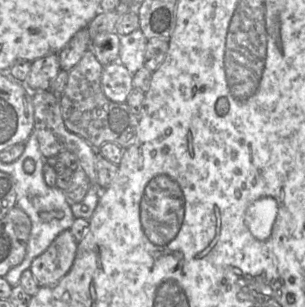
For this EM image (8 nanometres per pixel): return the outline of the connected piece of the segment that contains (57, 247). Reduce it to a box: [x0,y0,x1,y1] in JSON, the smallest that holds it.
[30,231,78,287]

